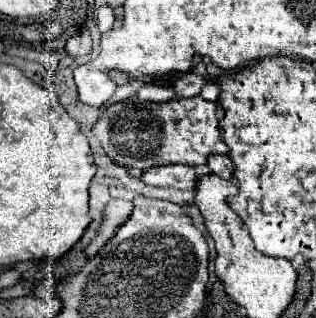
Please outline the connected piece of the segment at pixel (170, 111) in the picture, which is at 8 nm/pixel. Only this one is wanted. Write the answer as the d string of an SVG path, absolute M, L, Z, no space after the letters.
M203 97L171 99L163 103L151 101L119 101L105 107L103 115L93 127L95 137L101 141L103 151L117 163L137 169L149 169L155 165L203 165L211 153L227 153L227 145L221 141L219 119L225 115L223 107Z

